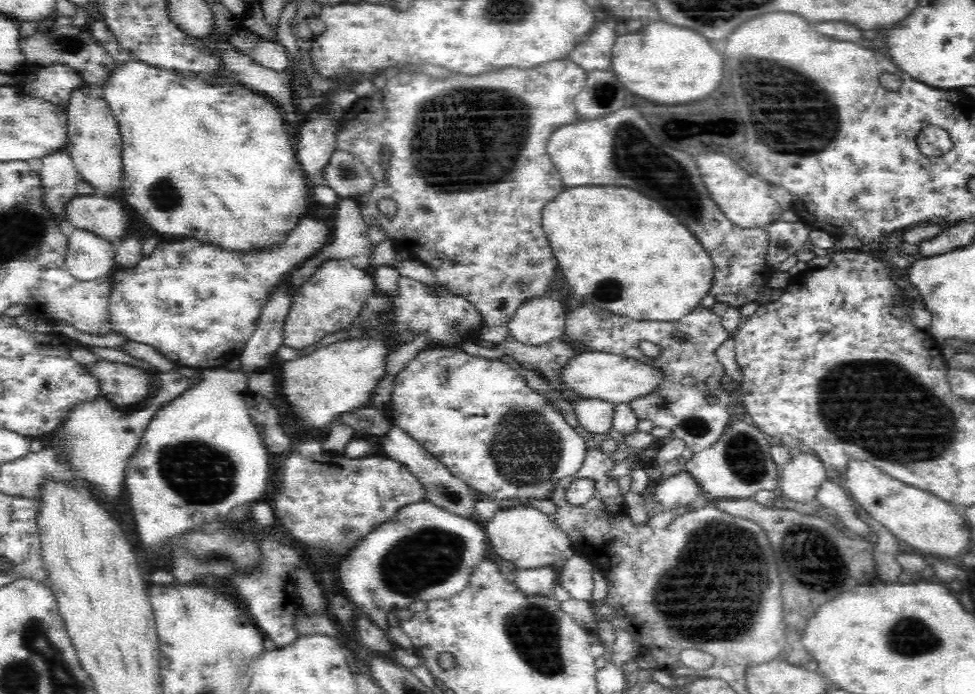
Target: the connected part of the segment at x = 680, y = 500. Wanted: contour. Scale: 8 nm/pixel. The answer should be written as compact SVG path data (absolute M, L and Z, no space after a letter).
M680 471L655 483L651 494L670 509L692 503L697 498L698 488L686 471Z

